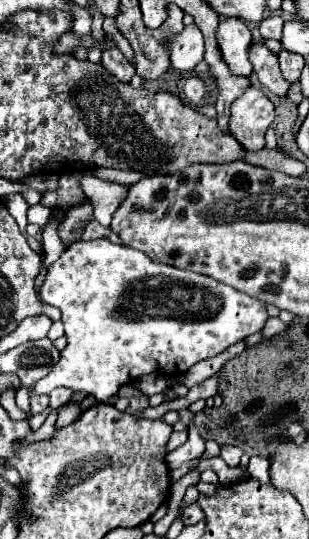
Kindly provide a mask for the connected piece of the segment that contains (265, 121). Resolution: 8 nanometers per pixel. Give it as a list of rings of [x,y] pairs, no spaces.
[[[249,88],[231,104],[231,134],[247,150],[265,146],[265,130],[273,124],[273,102],[261,88]]]

